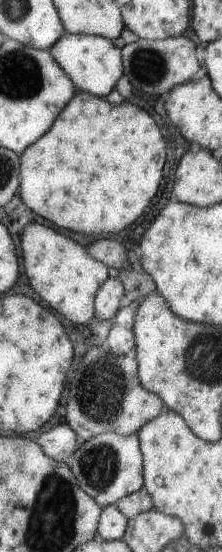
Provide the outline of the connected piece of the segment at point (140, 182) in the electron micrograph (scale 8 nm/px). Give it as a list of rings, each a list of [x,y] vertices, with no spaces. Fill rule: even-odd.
[[[78,91],[44,135],[26,147],[21,156],[21,190],[18,198],[32,212],[50,220],[54,226],[102,237],[120,232],[146,210],[162,182],[166,162],[166,142],[154,118],[128,100],[113,105],[106,97]]]

